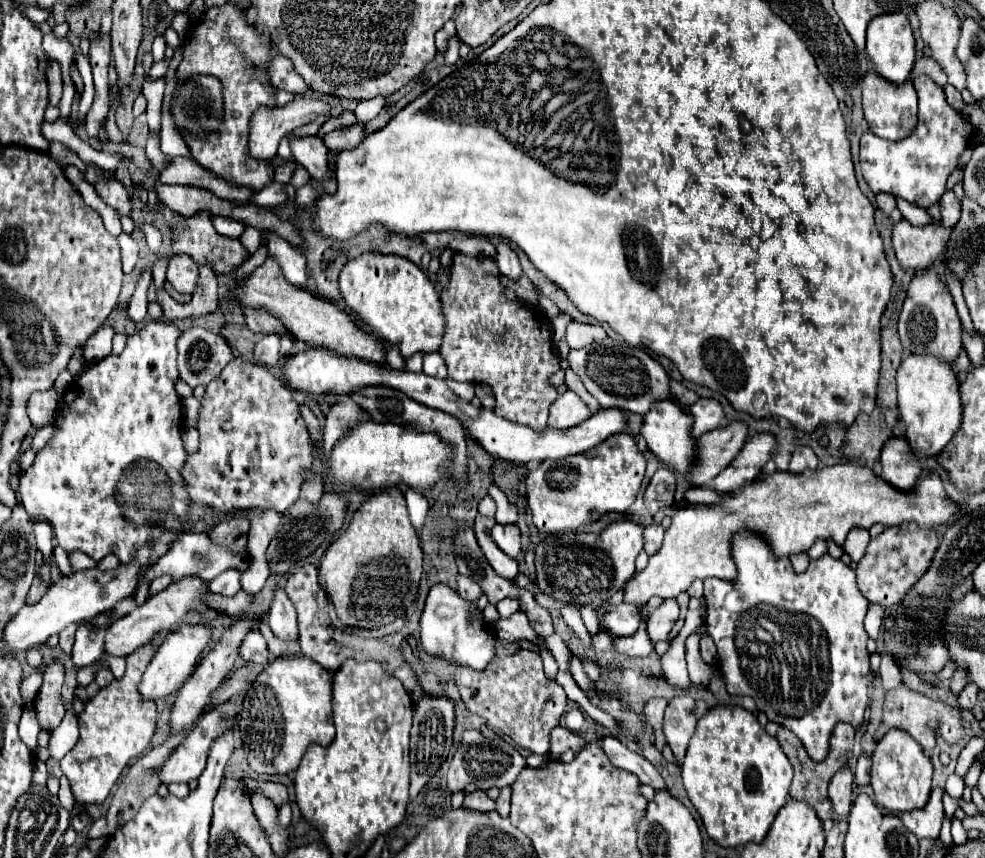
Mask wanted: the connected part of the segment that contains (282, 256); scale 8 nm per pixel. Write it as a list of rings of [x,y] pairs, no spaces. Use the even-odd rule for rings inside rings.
[[[270,234],[268,238],[268,250],[272,256],[276,256],[276,262],[280,264],[284,276],[292,282],[292,284],[298,284],[298,286],[304,286],[308,276],[306,276],[306,258],[296,252],[286,240],[282,240],[278,234]]]

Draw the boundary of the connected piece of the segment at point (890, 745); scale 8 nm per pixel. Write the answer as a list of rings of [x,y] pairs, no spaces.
[[[892,728],[878,744],[872,754],[870,786],[874,790],[874,800],[888,812],[910,812],[914,808],[924,808],[930,798],[932,782],[932,760],[922,752],[916,740],[898,728]]]

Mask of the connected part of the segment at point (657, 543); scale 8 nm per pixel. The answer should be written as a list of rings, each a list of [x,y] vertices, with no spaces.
[[[650,524],[644,528],[644,550],[652,556],[660,550],[664,538],[664,528],[658,524]]]

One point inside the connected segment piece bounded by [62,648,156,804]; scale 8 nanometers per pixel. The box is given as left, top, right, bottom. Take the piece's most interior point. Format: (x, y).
(115, 727)

